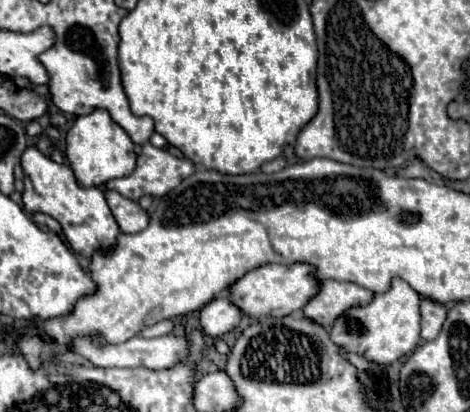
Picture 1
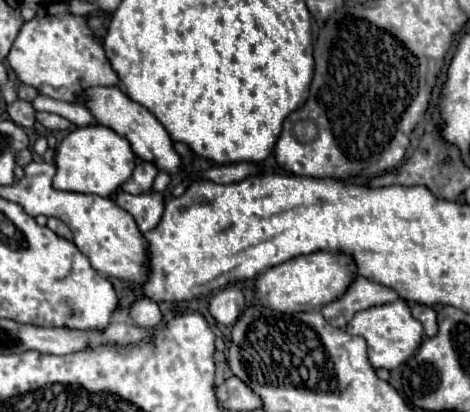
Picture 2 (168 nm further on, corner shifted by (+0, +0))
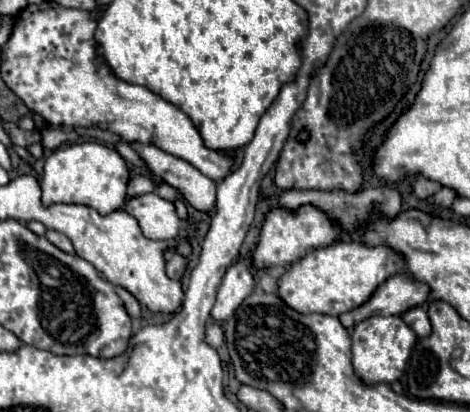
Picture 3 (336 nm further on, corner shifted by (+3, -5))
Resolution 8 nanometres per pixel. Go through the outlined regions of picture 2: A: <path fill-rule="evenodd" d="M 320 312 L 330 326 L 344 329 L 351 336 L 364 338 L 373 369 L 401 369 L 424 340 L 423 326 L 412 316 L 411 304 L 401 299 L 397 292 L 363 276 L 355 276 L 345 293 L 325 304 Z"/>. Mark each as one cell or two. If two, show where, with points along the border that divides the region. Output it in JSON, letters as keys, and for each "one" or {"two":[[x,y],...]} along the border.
{"A":{"two":[[399,298],[361,309],[346,324],[344,329]]}}

